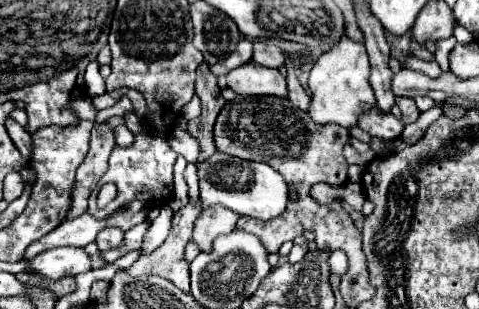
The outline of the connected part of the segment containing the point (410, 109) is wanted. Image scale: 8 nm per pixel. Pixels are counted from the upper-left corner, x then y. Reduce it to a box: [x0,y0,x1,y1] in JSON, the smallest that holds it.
[398,97,420,123]

